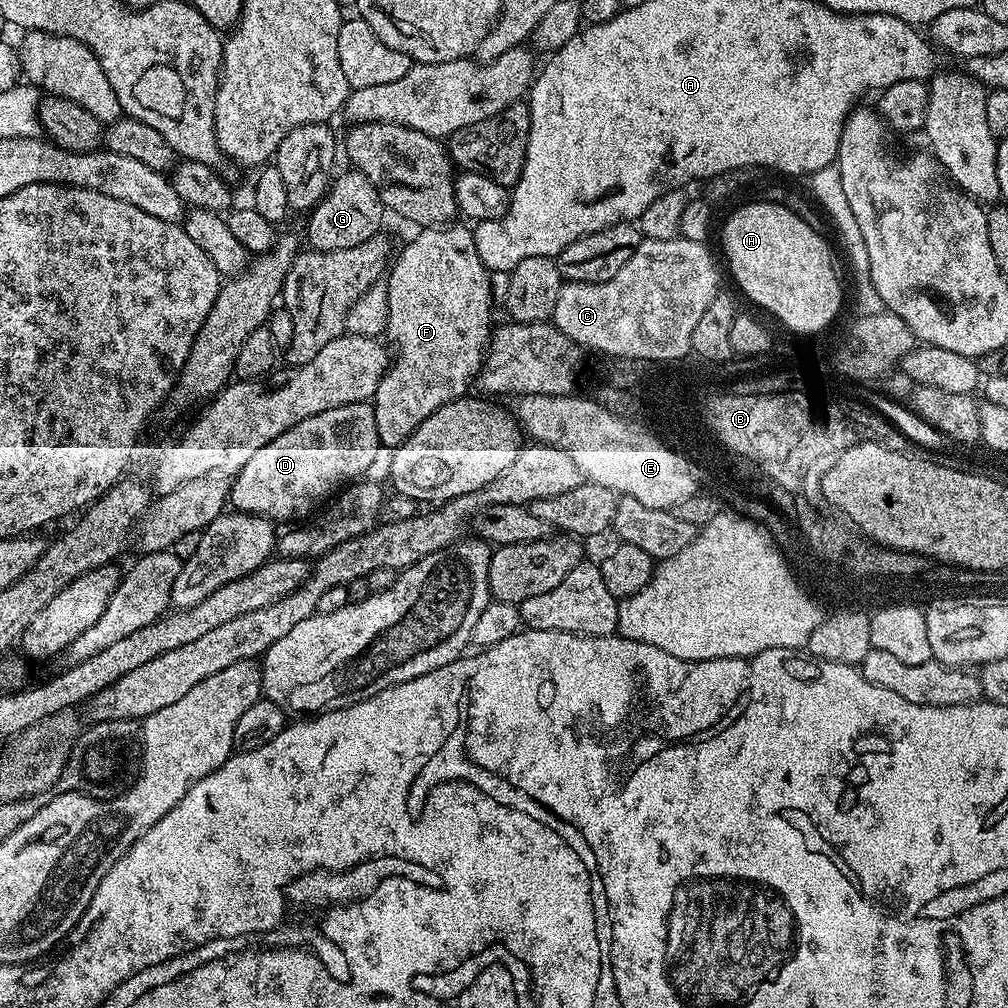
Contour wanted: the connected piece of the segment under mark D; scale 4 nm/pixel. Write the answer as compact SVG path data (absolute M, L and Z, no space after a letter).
M371 403L351 404L350 406L334 406L330 410L322 410L322 414L314 414L314 418L306 418L302 422L298 422L298 426L290 426L290 430L286 430L286 434L278 434L278 438L274 438L274 442L266 442L266 446L262 446L262 450L258 450L258 454L254 454L254 458L250 458L250 462L246 462L246 466L242 466L240 472L235 473L230 480L230 504L237 512L248 512L252 516L263 516L273 522L279 520L296 520L292 522L300 522L303 516L308 516L331 492L336 492L345 487L349 482L355 481L357 478L363 477L364 472L376 460L376 455L382 452L382 445L378 438L378 422L374 422L374 410Z

